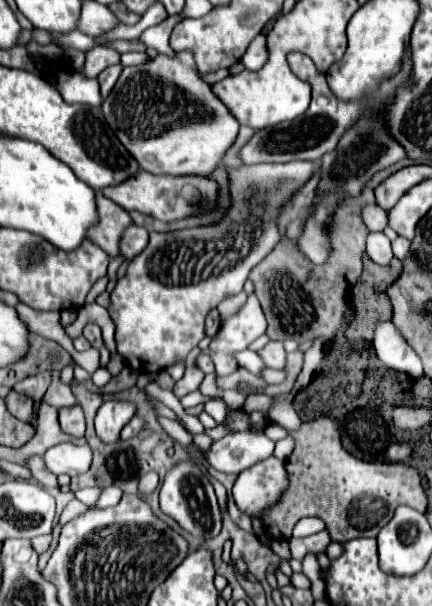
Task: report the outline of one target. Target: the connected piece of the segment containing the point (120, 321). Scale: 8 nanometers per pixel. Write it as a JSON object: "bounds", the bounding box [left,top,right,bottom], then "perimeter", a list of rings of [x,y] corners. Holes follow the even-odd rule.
{"bounds":[110,161,318,373],"perimeter":[[[290,161],[282,165],[242,165],[242,167],[224,167],[228,171],[230,181],[230,207],[222,221],[204,225],[204,227],[192,227],[182,231],[170,231],[170,233],[150,233],[150,243],[146,249],[136,255],[128,263],[126,275],[118,279],[116,289],[110,293],[110,319],[116,325],[116,347],[118,353],[126,359],[128,367],[138,373],[160,373],[166,367],[184,361],[186,355],[198,347],[198,343],[206,337],[204,321],[206,315],[218,307],[220,301],[226,297],[238,295],[248,279],[248,273],[274,249],[274,245],[280,241],[278,231],[278,215],[282,207],[294,197],[294,193],[304,187],[310,177],[318,171],[318,165],[312,161]],[[242,239],[242,249],[234,249],[234,241]]]}

